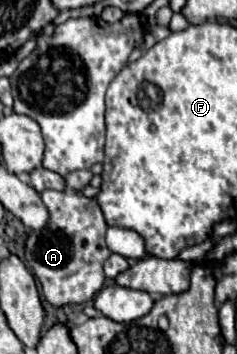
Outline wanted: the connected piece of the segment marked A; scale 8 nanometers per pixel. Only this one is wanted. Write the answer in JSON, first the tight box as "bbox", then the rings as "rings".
{"bbox":[25,191,111,307],"rings":[[[43,191],[43,205],[49,211],[49,221],[39,231],[27,231],[25,259],[41,283],[41,291],[53,307],[85,303],[105,283],[103,263],[111,255],[105,243],[107,223],[95,199],[69,191]]]}

